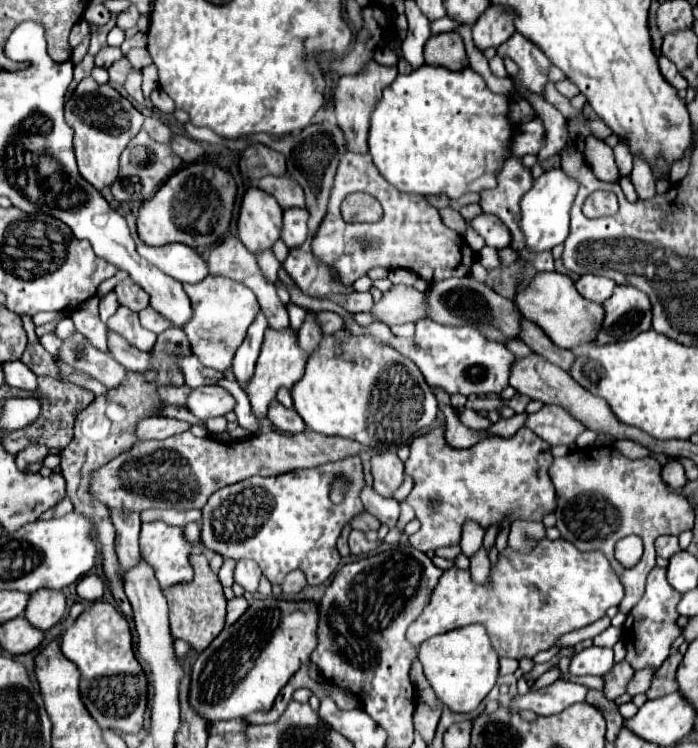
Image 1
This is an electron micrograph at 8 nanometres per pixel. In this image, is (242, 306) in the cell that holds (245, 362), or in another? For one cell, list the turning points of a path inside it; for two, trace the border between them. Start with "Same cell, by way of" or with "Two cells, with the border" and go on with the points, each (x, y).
Two cells, with the border (230, 370), (237, 348), (243, 343), (249, 326), (252, 326), (252, 323), (261, 312)

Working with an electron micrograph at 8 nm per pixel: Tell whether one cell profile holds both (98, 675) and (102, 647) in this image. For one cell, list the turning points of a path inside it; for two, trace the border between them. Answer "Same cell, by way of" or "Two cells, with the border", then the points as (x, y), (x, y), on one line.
Same cell, by way of (104, 660)

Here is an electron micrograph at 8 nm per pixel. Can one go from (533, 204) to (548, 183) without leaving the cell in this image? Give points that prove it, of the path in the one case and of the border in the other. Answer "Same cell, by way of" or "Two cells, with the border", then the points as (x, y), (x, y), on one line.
Same cell, by way of (544, 195)

